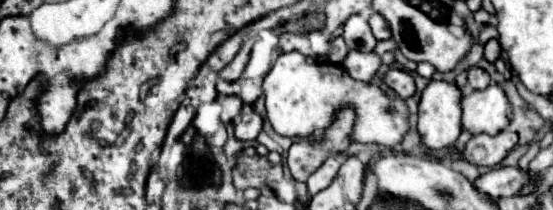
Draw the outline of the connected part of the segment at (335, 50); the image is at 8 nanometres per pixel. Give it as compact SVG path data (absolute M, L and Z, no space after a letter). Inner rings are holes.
M336 37L332 43L330 43L330 53L328 53L328 61L334 63L334 65L342 65L342 61L346 59L348 55L348 47L344 43L342 37Z

